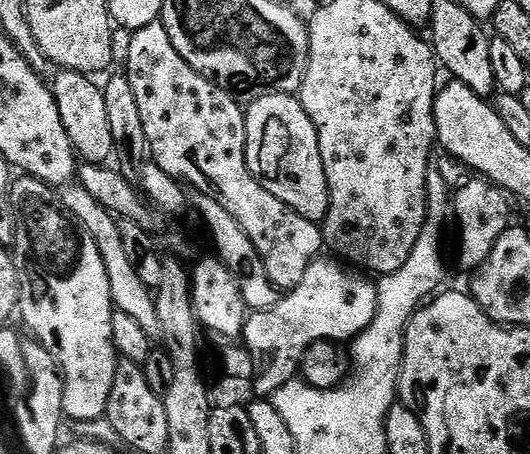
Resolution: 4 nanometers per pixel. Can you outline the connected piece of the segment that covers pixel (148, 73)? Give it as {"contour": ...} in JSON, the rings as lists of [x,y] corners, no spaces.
{"contour":[[[160,19],[136,30],[131,51],[123,62],[124,72],[135,90],[143,131],[147,131],[148,156],[167,175],[215,199],[247,231],[255,251],[267,267],[267,275],[278,291],[288,291],[303,283],[307,267],[323,249],[323,229],[318,222],[303,219],[287,203],[275,199],[251,175],[245,158],[245,109],[236,96],[209,81],[175,51]]]}

